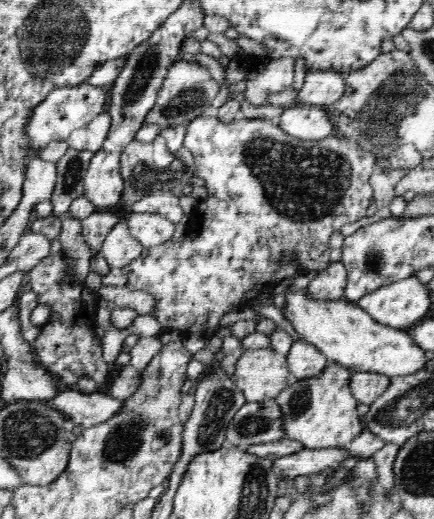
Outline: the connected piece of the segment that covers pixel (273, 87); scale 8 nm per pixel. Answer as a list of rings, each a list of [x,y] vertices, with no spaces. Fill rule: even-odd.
[[[294,58],[270,61],[266,70],[252,80],[245,81],[244,98],[252,105],[264,105],[267,97],[288,90],[294,82]]]

